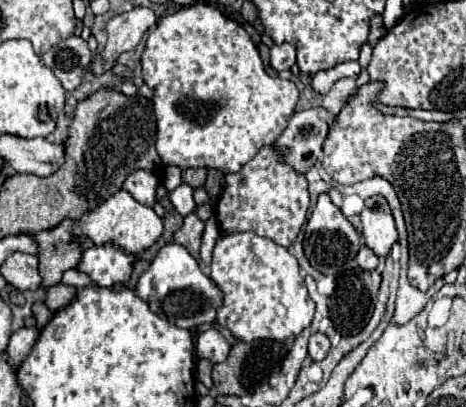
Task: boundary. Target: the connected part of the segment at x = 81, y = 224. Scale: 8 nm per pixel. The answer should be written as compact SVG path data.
M121 189L115 195L111 195L109 199L105 199L97 209L91 209L89 213L85 213L81 219L77 219L75 225L95 245L113 243L133 255L139 255L145 249L149 249L163 233L163 221L157 217L153 207L137 203L129 193L125 193L125 189Z

